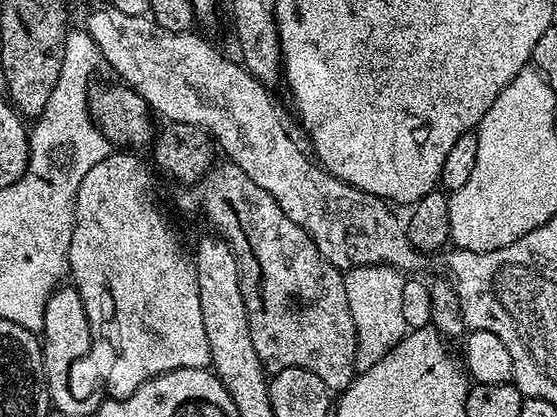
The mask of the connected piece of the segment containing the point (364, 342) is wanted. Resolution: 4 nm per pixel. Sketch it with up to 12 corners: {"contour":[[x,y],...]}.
{"contour":[[385,264],[344,273],[356,328],[354,373],[409,331],[405,278]]}

